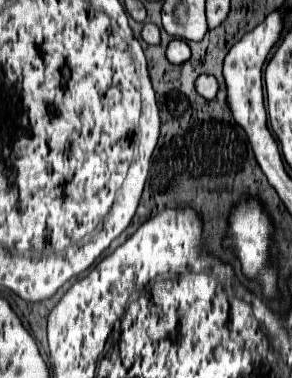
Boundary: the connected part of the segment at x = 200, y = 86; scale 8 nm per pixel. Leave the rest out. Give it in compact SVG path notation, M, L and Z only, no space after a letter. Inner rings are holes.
M202 74L202 76L196 80L196 90L198 90L198 94L202 94L206 100L212 100L212 98L218 94L218 80L216 80L214 76Z

